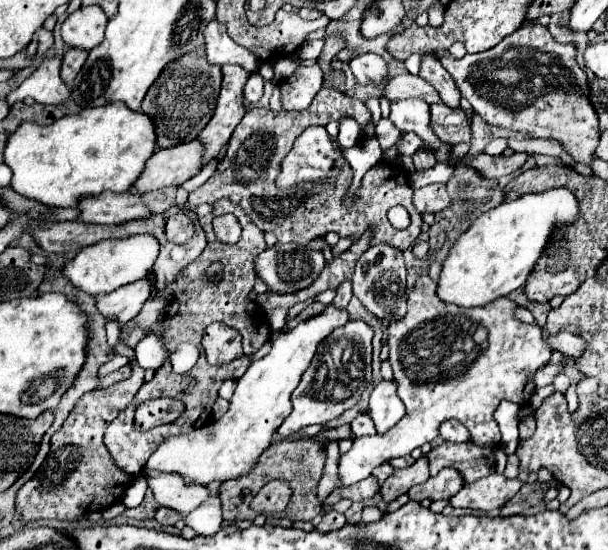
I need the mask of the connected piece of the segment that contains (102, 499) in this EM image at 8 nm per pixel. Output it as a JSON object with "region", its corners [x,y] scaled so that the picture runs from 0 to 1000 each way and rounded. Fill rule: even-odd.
{"region":[[[217,653],[217,682],[191,696],[178,707],[155,707],[132,722],[105,773],[86,791],[82,802],[82,824],[63,860],[43,875],[30,896],[26,896],[26,933],[39,951],[46,947],[66,947],[66,944],[95,944],[95,947],[128,947],[132,936],[145,936],[148,929],[171,929],[174,922],[197,911],[204,885],[201,878],[191,878],[184,867],[174,864],[174,856],[197,856],[168,805],[174,776],[184,769],[184,762],[204,747],[211,736],[217,736],[227,707],[237,696],[240,675],[227,664],[224,653]]]}

